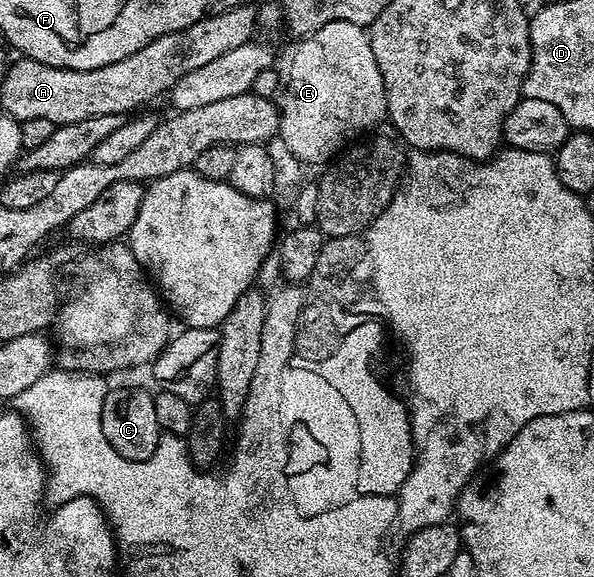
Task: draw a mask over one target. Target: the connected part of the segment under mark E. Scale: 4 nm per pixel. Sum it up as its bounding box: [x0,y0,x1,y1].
[276,21,387,164]

